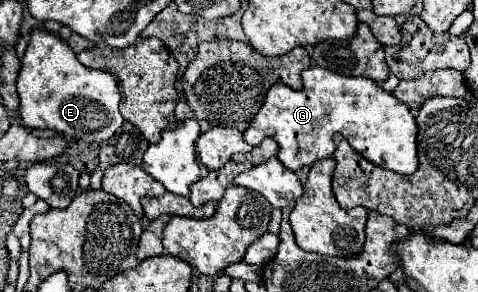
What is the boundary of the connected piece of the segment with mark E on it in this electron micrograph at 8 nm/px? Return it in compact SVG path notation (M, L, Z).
M33 29L21 71L17 77L17 93L21 99L19 115L29 129L55 129L67 137L81 141L105 141L121 125L119 113L121 91L117 79L101 69L87 69L75 57L75 51L59 35Z

